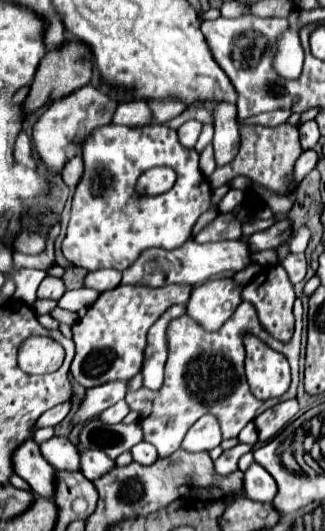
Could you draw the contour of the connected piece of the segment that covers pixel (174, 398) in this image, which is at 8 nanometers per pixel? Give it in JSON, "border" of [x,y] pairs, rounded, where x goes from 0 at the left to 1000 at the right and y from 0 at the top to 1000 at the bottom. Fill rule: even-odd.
{"border":[[[908,563],[908,586],[914,586],[914,616],[889,646],[865,646],[815,623],[815,616],[797,608],[778,571],[766,567],[748,567],[674,623],[631,623],[582,593],[557,593],[551,601],[526,605],[514,729],[489,736],[434,729],[422,736],[397,736],[385,748],[403,774],[422,774],[434,785],[428,804],[440,812],[440,827],[477,838],[477,846],[489,849],[489,861],[520,861],[532,849],[545,849],[582,804],[631,778],[662,782],[680,800],[686,827],[711,827],[711,823],[729,823],[735,812],[766,793],[778,793],[791,782],[803,782],[815,770],[889,748],[908,748],[914,718],[920,718],[914,684],[920,684],[920,650],[926,650],[935,591],[926,563]],[[754,623],[785,627],[828,653],[883,672],[895,693],[895,723],[883,740],[871,740],[871,748],[803,755],[803,751],[785,751],[778,740],[766,736],[766,725],[754,714],[754,657],[748,657],[748,638],[742,638]]]}

